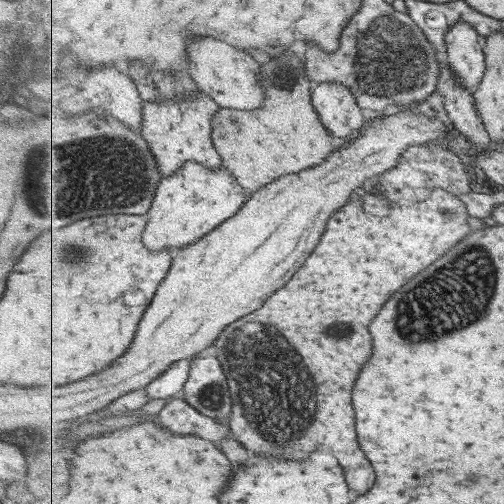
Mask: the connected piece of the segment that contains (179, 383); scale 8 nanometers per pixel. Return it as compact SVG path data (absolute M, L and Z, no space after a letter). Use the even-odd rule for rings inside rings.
M186 358L173 363L168 371L159 375L159 378L153 380L153 383L145 388L149 399L169 399L169 397L182 395L189 374L191 374L191 364L193 364L193 358Z

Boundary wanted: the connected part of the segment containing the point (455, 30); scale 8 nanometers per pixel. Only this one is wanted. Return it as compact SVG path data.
M461 22L455 24L446 35L448 45L447 60L453 74L472 94L483 82L486 68L486 56L483 40L473 24Z

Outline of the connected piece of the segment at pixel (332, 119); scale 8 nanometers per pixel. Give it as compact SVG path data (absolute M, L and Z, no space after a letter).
M316 84L312 96L317 114L337 141L344 141L365 126L366 120L361 112L360 101L356 93L345 84Z

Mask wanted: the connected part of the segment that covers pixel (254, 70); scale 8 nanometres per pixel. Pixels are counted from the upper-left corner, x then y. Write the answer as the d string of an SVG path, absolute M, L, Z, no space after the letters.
M201 38L191 44L189 48L191 60L188 60L186 71L195 78L201 91L212 96L217 104L223 108L237 108L237 110L257 110L265 102L265 89L259 80L261 64L249 56L247 52L241 52L233 48L231 44L225 44L215 38Z

